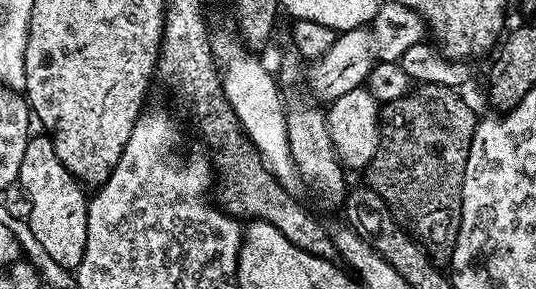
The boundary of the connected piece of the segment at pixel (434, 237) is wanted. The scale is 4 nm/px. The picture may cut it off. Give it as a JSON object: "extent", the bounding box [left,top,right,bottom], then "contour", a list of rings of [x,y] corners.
{"extent":[366,83,478,265],"contour":[[[422,83],[411,93],[403,95],[398,101],[383,104],[380,148],[366,168],[366,174],[368,174],[368,179],[366,179],[367,186],[372,187],[374,193],[378,193],[378,197],[382,197],[386,201],[386,205],[390,209],[392,216],[399,221],[400,226],[403,227],[416,242],[422,245],[424,252],[428,254],[429,257],[432,258],[433,263],[437,265],[451,264],[454,245],[458,241],[458,229],[462,221],[462,181],[466,173],[466,157],[470,157],[470,145],[472,144],[472,138],[476,132],[476,124],[478,122],[478,114],[476,115],[475,109],[459,94],[461,94],[461,92],[455,87],[443,87],[440,84]]]}

